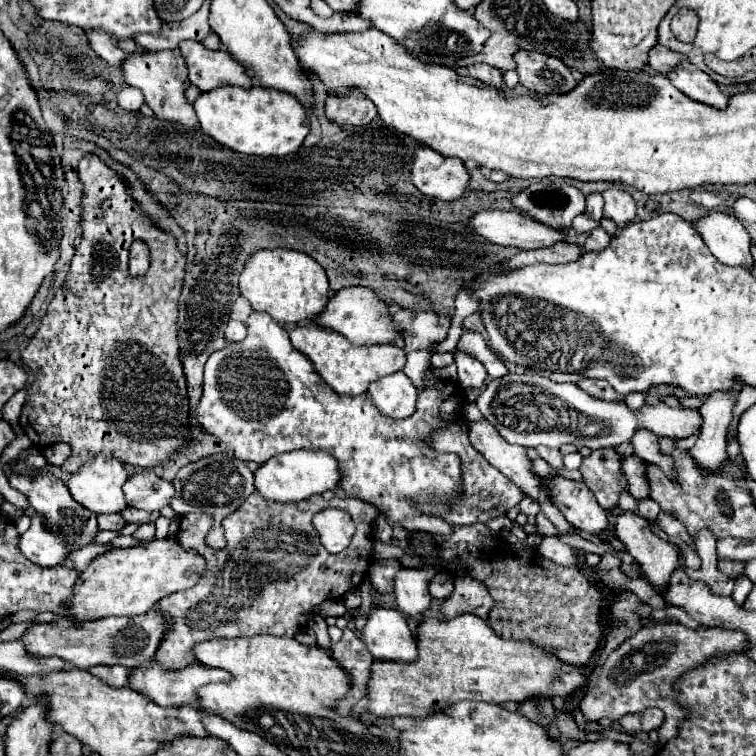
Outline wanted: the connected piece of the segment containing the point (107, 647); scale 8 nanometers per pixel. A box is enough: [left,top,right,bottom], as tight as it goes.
[20,608,168,670]

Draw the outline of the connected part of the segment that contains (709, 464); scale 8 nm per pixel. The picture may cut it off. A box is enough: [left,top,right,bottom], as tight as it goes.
[690,392,738,472]

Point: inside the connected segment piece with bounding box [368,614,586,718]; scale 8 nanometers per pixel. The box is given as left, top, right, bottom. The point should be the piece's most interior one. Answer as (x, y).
(460, 659)

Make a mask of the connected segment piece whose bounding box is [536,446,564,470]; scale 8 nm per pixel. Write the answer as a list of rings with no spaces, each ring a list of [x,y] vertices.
[[[538,446],[536,450],[538,450],[540,458],[544,458],[552,468],[556,468],[556,470],[564,468],[564,464],[562,464],[562,456],[560,456],[560,452],[558,452],[558,450],[548,448],[548,446]]]

